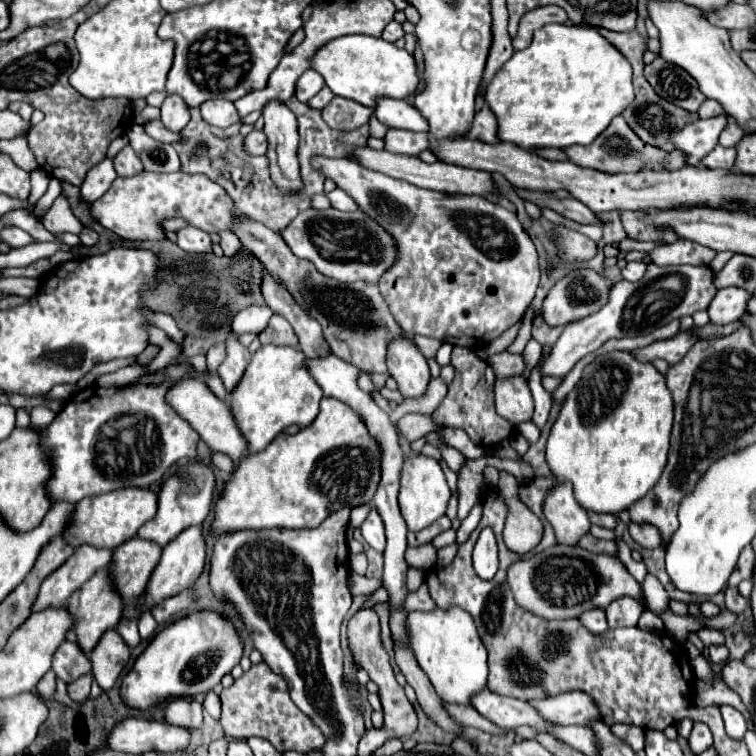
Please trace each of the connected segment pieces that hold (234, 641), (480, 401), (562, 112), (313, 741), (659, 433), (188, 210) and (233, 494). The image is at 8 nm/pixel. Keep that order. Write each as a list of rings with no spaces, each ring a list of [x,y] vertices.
[[[201,610],[163,628],[123,678],[121,698],[131,708],[149,708],[173,696],[195,696],[213,690],[243,656],[243,640],[235,624],[219,612]]]
[[[461,346],[453,348],[451,364],[455,368],[455,378],[449,384],[449,392],[447,392],[445,400],[433,412],[433,418],[439,424],[443,424],[443,426],[465,430],[467,436],[477,446],[485,446],[487,442],[501,442],[503,438],[513,436],[515,428],[505,418],[501,418],[495,412],[495,406],[493,406],[493,382],[495,382],[495,374],[491,370],[491,366],[487,362],[479,360],[473,350],[461,348]]]
[[[547,24],[543,28],[539,28],[533,36],[533,42],[529,48],[515,52],[503,66],[501,70],[495,74],[495,78],[491,80],[491,84],[485,90],[485,102],[489,104],[489,108],[493,110],[493,114],[497,116],[497,128],[499,128],[499,140],[501,142],[511,142],[517,144],[519,148],[525,150],[533,150],[533,148],[557,148],[557,146],[573,146],[573,144],[591,144],[607,126],[609,122],[619,116],[635,98],[633,92],[633,84],[631,84],[631,64],[621,56],[619,50],[615,50],[593,26],[565,26],[565,24]]]
[[[265,662],[253,664],[251,670],[235,680],[231,688],[225,688],[219,698],[223,706],[221,726],[227,736],[243,740],[261,736],[269,740],[279,752],[311,752],[319,750],[325,744],[325,736],[321,734],[321,730],[313,726],[313,722],[293,704],[287,682],[281,676],[275,676],[275,672],[271,672]]]
[[[609,352],[605,356],[599,356],[593,364],[589,364],[583,370],[581,380],[577,382],[577,386],[569,392],[565,404],[561,406],[559,418],[555,420],[551,434],[549,434],[549,442],[547,442],[547,464],[553,472],[553,478],[557,482],[571,482],[573,490],[575,490],[575,500],[585,508],[585,510],[593,510],[599,514],[619,514],[623,510],[627,510],[633,502],[637,502],[637,498],[645,496],[659,480],[665,462],[667,462],[667,450],[669,450],[669,438],[671,438],[671,426],[673,426],[673,398],[665,386],[665,376],[659,374],[655,370],[653,364],[641,364],[637,358],[633,358],[629,352]]]
[[[141,172],[133,178],[115,178],[111,188],[91,204],[89,212],[103,228],[125,240],[161,240],[165,236],[159,222],[173,216],[185,218],[191,226],[197,226],[209,234],[231,230],[233,224],[233,200],[229,200],[227,192],[203,174],[183,172]]]
[[[335,398],[321,400],[321,412],[315,422],[297,434],[279,434],[265,450],[243,456],[237,464],[231,482],[227,482],[223,496],[215,506],[213,528],[217,532],[231,530],[259,530],[259,528],[307,528],[309,518],[317,520],[317,526],[341,506],[363,506],[373,500],[377,482],[381,480],[381,448],[373,442],[363,418],[347,404]]]

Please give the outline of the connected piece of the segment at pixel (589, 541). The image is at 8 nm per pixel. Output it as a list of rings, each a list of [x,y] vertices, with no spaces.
[[[591,534],[583,536],[583,540],[579,542],[581,548],[595,552],[595,554],[609,554],[609,556],[617,556],[617,544],[615,542],[605,542],[605,540],[597,540]]]

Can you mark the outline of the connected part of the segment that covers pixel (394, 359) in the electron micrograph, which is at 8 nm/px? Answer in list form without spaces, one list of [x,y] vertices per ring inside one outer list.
[[[395,338],[389,342],[387,368],[397,382],[397,390],[403,398],[419,398],[425,394],[431,380],[425,356],[409,338]]]

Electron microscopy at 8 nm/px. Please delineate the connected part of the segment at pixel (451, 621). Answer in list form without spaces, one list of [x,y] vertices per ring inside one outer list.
[[[459,606],[449,610],[409,612],[407,614],[407,638],[393,642],[407,646],[417,666],[427,674],[435,692],[449,704],[471,704],[471,696],[485,688],[487,682],[487,650],[475,630],[471,614],[465,614]]]

